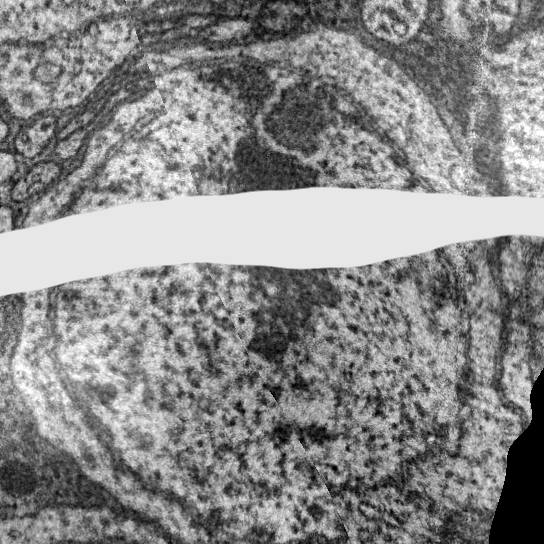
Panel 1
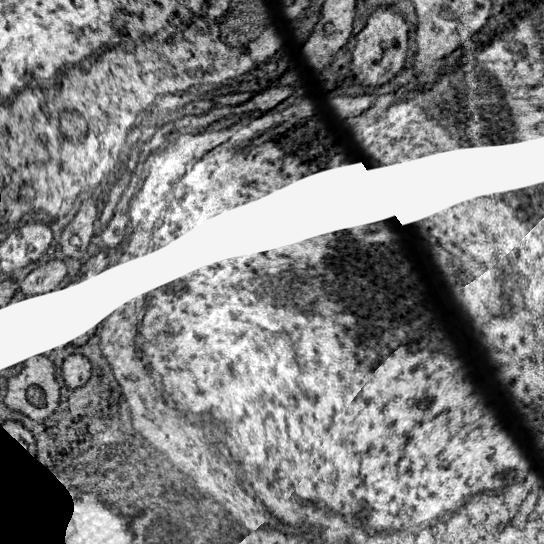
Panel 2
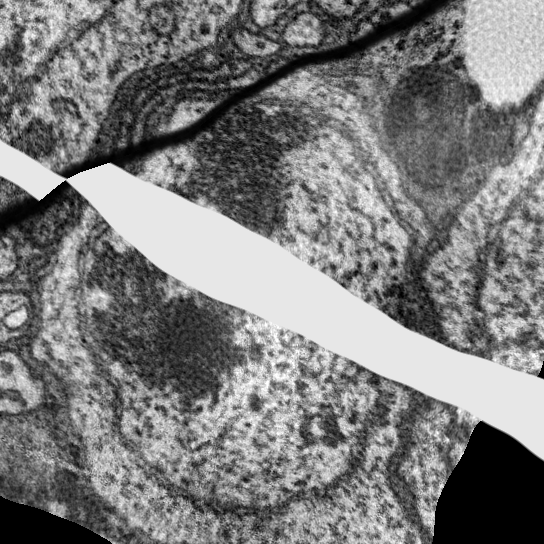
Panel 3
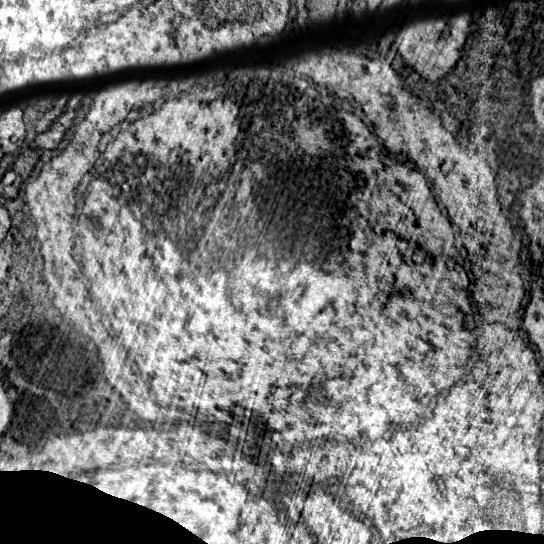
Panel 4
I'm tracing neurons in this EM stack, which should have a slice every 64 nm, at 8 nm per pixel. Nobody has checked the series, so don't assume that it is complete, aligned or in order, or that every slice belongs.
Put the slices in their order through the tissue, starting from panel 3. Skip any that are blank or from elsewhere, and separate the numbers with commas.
3, 4, 2, 1

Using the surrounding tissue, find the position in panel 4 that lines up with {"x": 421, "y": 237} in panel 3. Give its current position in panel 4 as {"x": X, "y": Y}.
{"x": 165, "y": 408}

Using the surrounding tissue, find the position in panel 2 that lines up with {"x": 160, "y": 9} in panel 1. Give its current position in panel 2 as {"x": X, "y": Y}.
{"x": 193, "y": 87}

